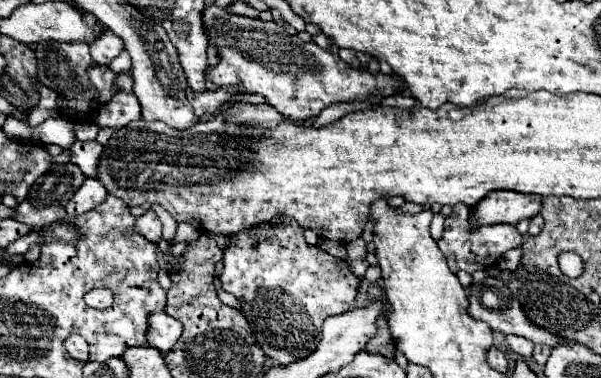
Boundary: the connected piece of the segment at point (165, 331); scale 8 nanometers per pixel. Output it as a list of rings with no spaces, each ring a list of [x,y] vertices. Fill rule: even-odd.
[[[166,311],[150,313],[146,337],[148,337],[148,343],[158,347],[162,355],[166,355],[172,349],[172,345],[180,337],[180,331],[182,331],[180,321],[172,319]]]

